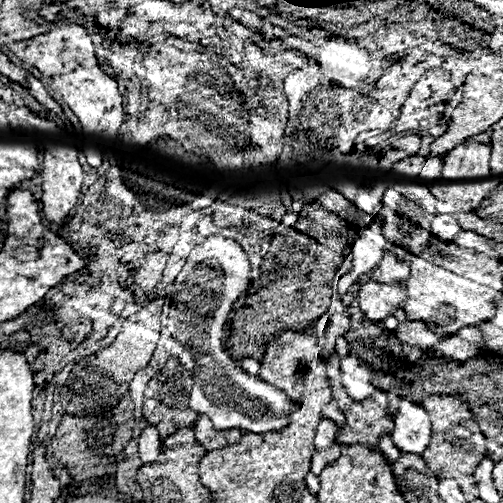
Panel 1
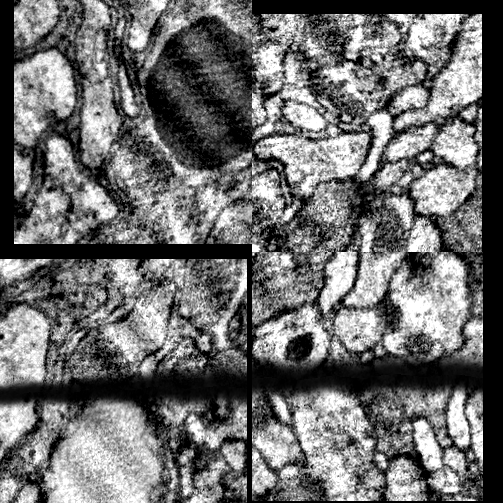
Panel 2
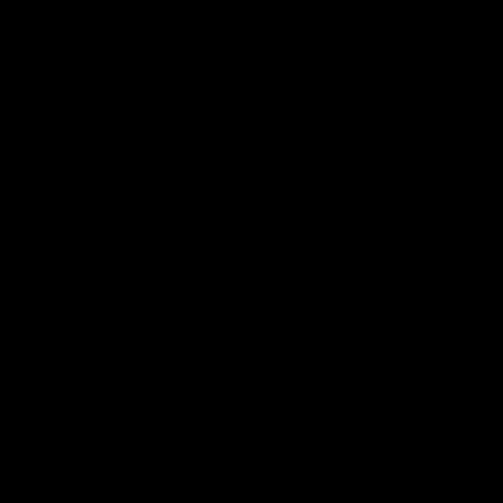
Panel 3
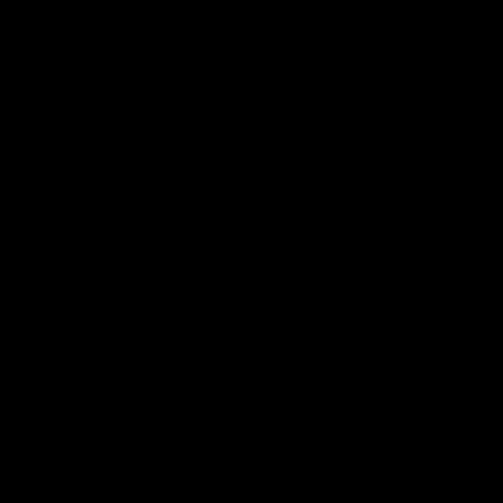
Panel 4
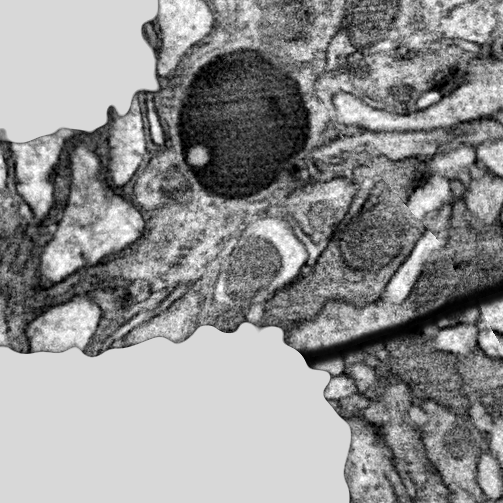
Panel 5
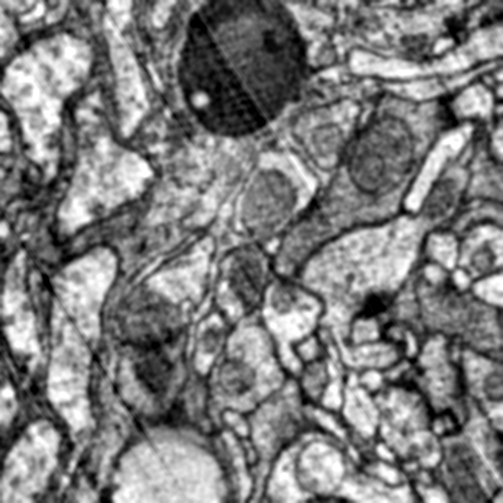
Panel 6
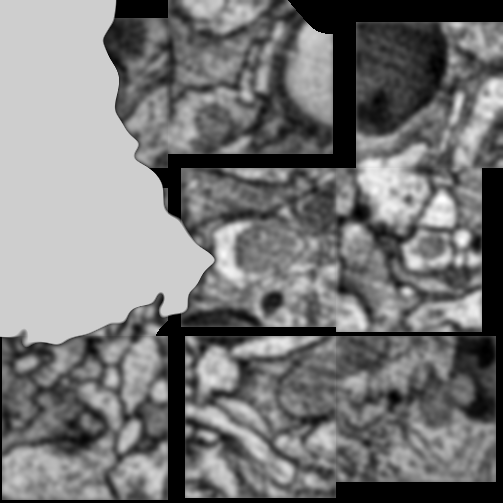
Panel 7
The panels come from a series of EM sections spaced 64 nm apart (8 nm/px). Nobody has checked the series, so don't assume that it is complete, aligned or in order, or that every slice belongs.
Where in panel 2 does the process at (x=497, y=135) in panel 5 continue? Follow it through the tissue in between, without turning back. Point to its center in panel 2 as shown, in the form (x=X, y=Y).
(x=415, y=140)

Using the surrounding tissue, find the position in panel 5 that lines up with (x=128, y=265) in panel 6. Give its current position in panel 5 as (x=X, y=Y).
(x=109, y=317)

